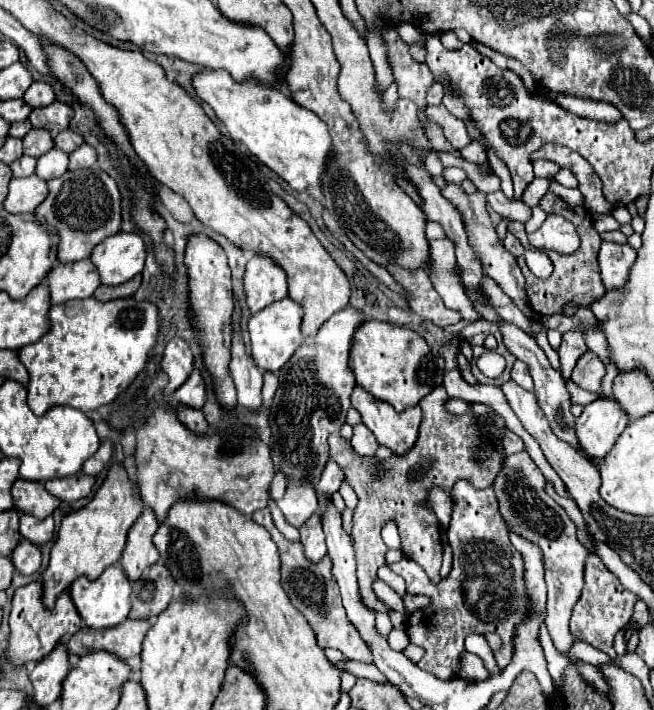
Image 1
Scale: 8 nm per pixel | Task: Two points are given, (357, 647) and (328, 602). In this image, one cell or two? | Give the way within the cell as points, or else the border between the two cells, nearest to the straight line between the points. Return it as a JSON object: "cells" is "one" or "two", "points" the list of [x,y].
{"cells":"one","points":[[350,648]]}

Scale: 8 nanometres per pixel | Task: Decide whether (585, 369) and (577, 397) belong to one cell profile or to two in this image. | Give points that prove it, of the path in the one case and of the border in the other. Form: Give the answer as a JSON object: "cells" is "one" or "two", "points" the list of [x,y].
{"cells":"two","points":[[571,378],[573,378],[574,383],[577,383],[580,387],[583,387],[588,391],[600,393]]}

